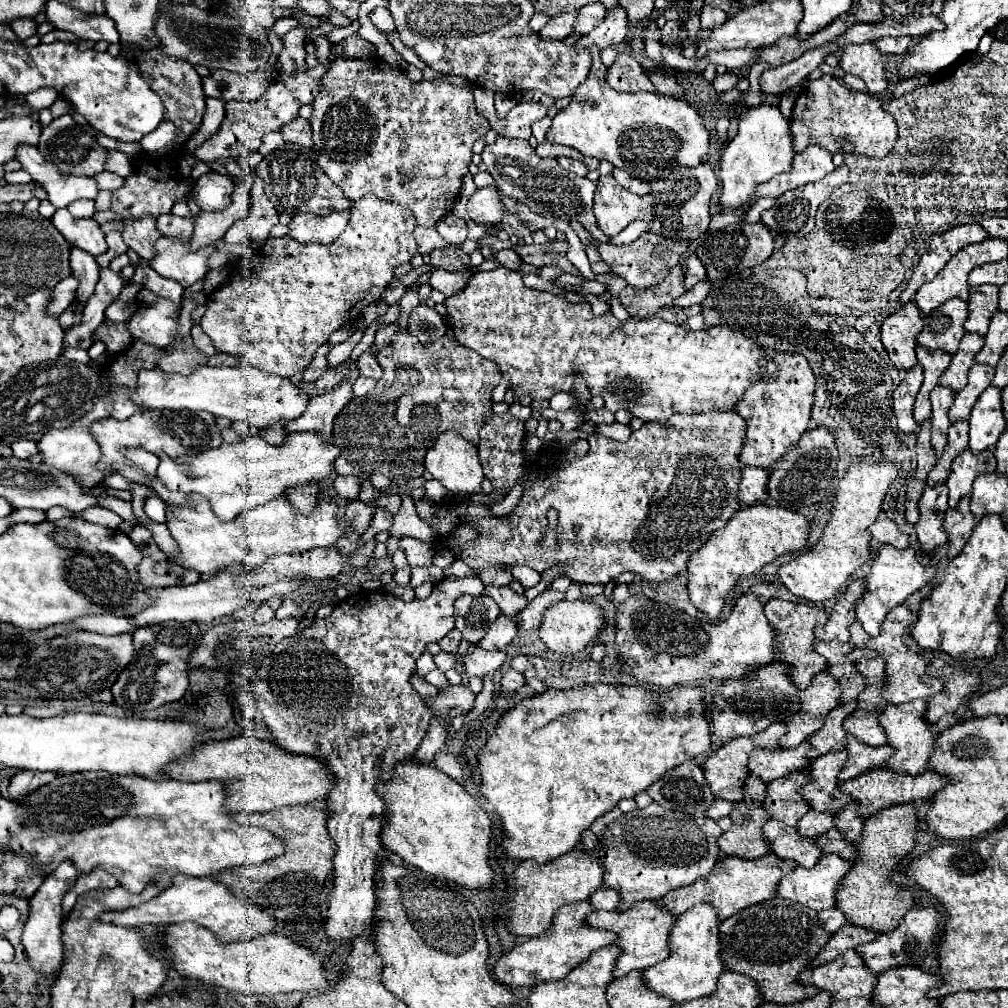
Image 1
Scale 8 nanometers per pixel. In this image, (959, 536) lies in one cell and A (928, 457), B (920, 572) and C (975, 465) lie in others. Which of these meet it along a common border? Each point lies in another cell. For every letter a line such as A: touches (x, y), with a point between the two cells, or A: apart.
A: apart
B: apart
C: touches (959, 502)

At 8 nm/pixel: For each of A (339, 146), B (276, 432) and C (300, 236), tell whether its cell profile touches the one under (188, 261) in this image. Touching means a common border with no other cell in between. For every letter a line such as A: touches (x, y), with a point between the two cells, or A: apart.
A: apart
B: apart
C: apart

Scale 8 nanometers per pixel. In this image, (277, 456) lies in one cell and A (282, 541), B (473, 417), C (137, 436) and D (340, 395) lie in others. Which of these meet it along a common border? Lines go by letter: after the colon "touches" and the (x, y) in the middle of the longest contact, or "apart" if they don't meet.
A: touches (236, 515)
B: touches (338, 455)
C: touches (187, 454)
D: touches (311, 432)

